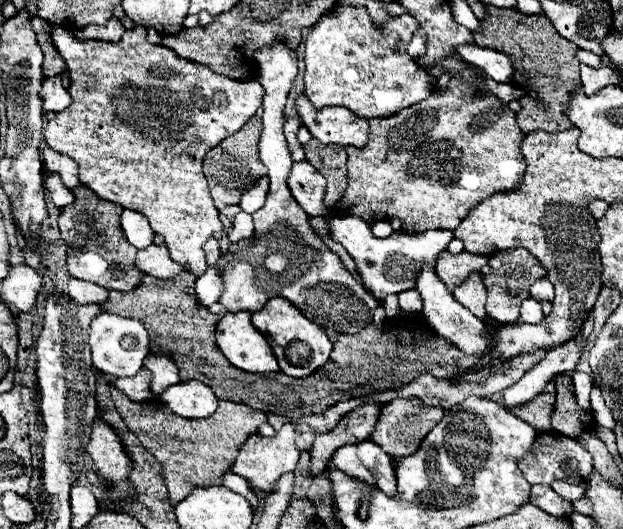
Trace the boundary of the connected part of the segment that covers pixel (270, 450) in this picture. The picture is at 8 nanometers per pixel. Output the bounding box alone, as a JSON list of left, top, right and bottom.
[232,424,300,494]

